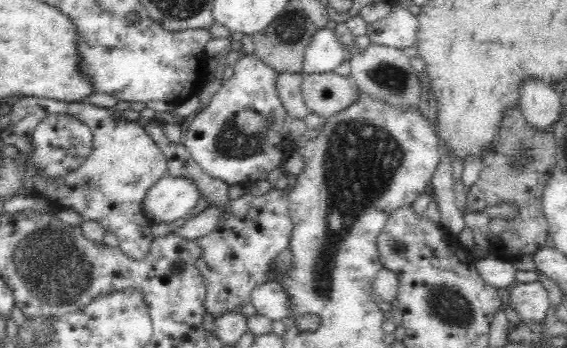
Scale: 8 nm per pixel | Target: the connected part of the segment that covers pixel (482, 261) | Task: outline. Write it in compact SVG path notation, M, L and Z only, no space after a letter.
M492 255L474 256L474 265L486 283L496 289L512 287L516 269L510 260L502 260Z

